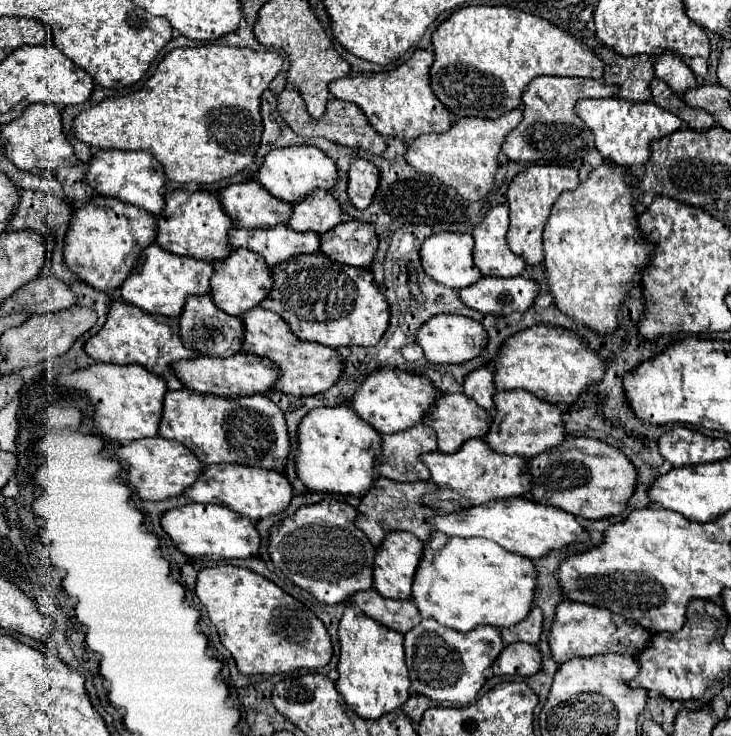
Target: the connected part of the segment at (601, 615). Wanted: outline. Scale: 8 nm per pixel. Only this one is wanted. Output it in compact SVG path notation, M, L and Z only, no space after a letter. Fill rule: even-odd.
M561 602L555 610L551 632L549 632L549 648L551 656L557 664L563 664L567 660L579 658L579 656L595 656L595 654L607 654L607 652L619 652L619 654L637 654L637 650L645 648L649 644L651 632L639 626L631 620L619 620L605 608L593 608L587 604L575 604L575 602Z

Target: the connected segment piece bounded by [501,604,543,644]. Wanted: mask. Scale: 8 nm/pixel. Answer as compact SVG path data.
M533 604L531 614L527 614L527 618L523 622L517 622L515 626L509 626L507 630L501 630L503 642L505 644L513 644L513 642L537 644L539 642L539 636L541 636L541 620L543 620L543 614Z

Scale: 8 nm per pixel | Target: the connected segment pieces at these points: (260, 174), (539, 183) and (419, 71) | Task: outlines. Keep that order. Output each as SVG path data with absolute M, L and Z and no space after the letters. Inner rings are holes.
M287 146L283 150L271 150L255 174L255 180L263 188L267 188L273 196L289 204L301 200L307 192L315 188L331 190L335 178L337 178L337 168L333 160L327 158L317 146Z
M529 166L527 170L519 172L507 190L507 204L511 214L511 226L507 234L509 248L525 258L527 264L541 264L543 262L543 250L541 250L541 236L543 226L547 222L547 216L551 212L551 206L565 190L573 190L579 184L579 176L575 168L567 166Z
M415 50L413 56L389 72L357 72L331 82L329 92L345 102L357 104L369 118L369 124L385 138L417 138L421 134L439 134L451 128L449 110L435 98L429 86L429 68L433 52Z

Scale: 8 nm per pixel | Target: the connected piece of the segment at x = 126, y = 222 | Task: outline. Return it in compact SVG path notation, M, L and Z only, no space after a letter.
M93 196L85 206L75 206L71 212L63 246L65 264L81 282L111 294L135 268L141 250L155 240L155 228L157 222L147 210L139 210L117 198Z

